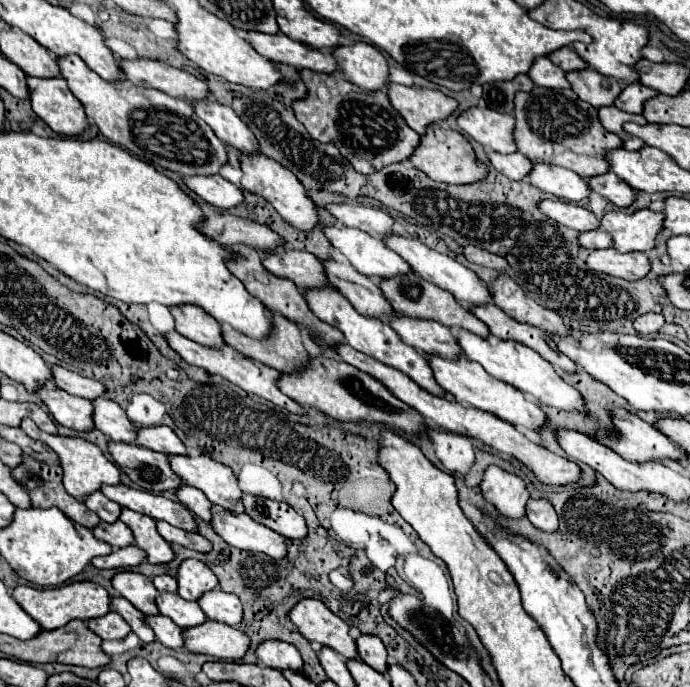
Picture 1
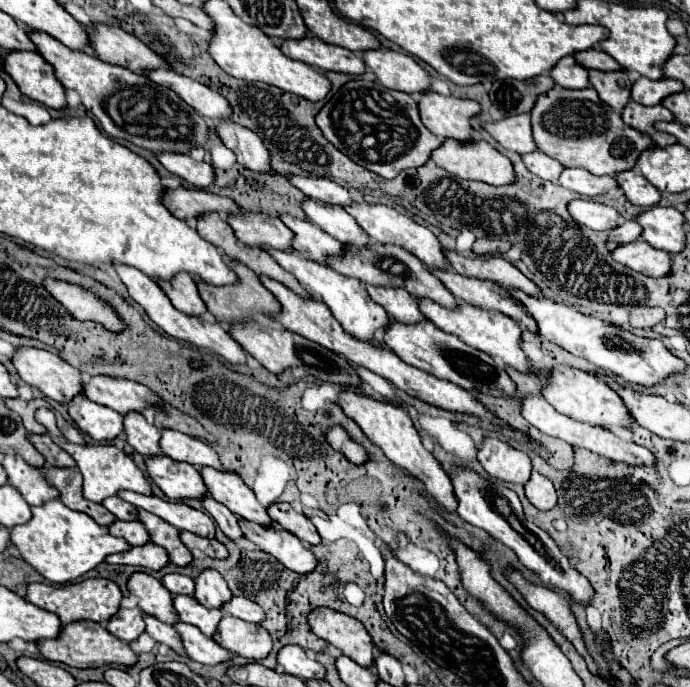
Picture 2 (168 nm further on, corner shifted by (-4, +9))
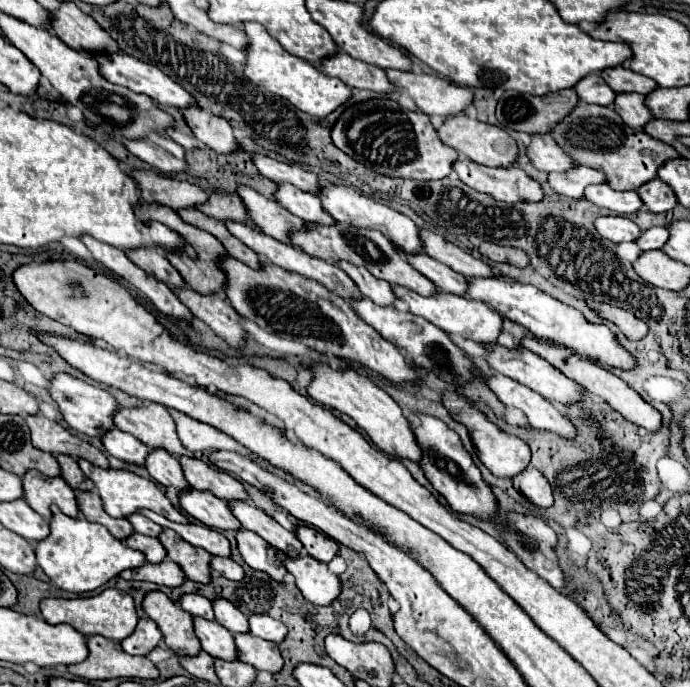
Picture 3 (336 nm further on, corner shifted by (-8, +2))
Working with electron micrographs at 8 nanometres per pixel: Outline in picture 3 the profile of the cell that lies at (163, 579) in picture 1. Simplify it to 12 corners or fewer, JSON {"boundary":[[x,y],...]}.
{"boundary":[[183,594],[179,606],[213,620],[211,600],[201,594]]}

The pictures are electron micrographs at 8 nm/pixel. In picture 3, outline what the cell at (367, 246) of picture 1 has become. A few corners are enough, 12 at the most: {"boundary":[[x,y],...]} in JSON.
{"boundary":[[279,186],[275,198],[291,214],[319,226],[337,222],[315,194]]}

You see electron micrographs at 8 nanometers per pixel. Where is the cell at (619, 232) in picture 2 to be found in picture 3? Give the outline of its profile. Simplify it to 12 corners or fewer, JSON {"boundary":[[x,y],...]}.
{"boundary":[[661,226],[645,230],[635,240],[641,252],[659,250],[669,232]]}

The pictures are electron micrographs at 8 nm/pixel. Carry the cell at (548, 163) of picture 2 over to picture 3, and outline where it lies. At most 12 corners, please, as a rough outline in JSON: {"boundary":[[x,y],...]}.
{"boundary":[[577,166],[549,172],[557,194],[583,198],[585,186],[605,182],[599,170]]}

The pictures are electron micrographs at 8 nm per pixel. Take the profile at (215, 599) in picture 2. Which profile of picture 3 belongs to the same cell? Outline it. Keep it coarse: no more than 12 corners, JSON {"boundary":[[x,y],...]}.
{"boundary":[[227,598],[213,600],[215,620],[229,632],[249,632],[247,616]]}

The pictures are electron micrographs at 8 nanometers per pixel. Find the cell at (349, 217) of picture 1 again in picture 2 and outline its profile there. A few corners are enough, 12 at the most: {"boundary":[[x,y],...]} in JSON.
{"boundary":[[329,177],[287,179],[307,197],[347,205],[351,203],[347,187]]}

